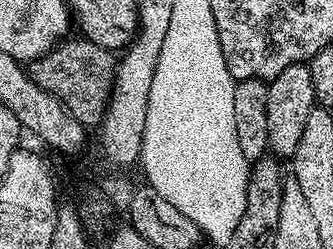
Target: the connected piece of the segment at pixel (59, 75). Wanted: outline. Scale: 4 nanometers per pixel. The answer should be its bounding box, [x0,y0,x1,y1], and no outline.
[30,39,117,127]

